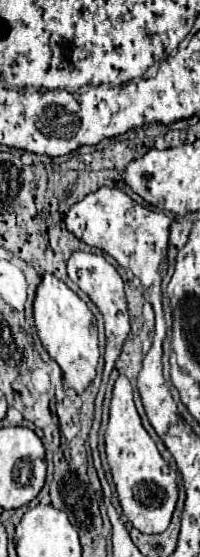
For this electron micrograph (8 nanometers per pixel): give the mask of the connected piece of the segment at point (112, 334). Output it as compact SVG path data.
M73 252L71 258L67 260L67 274L91 298L91 302L99 308L99 312L103 314L103 320L105 320L105 336L107 336L105 372L103 372L103 384L101 384L97 400L95 400L95 420L93 420L89 440L91 440L91 450L93 450L97 474L101 478L101 484L107 486L107 480L105 480L105 474L103 474L103 468L101 468L101 462L99 462L99 454L97 454L97 430L99 430L99 424L101 424L101 404L103 404L103 394L105 394L107 382L109 382L109 374L111 374L111 370L113 370L113 366L115 366L115 362L117 362L117 358L123 350L123 344L129 336L129 330L131 330L129 328L129 316L127 316L127 302L125 302L125 294L123 294L123 280L121 280L119 272L115 270L115 266L111 266L103 256L97 256L97 254L91 254L91 252Z

